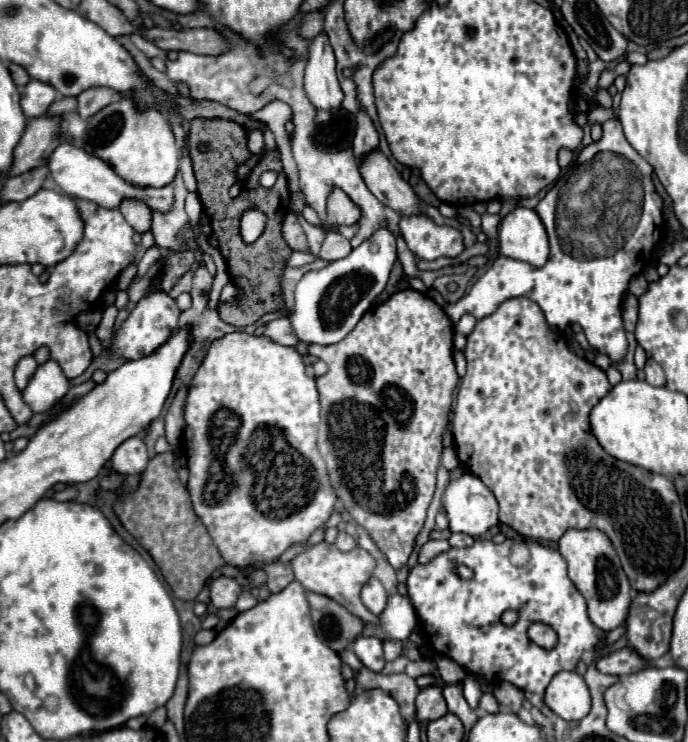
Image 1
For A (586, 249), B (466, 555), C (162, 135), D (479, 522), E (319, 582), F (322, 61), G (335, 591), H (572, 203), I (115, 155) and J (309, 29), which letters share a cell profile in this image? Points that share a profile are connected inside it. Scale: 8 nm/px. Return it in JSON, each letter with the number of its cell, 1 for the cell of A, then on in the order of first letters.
{"A":1,"B":2,"C":3,"D":4,"E":5,"F":6,"G":5,"H":1,"I":3,"J":7}

